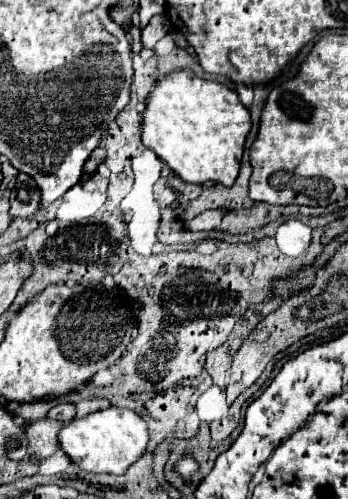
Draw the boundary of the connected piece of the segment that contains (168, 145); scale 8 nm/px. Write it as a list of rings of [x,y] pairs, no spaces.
[[[176,70],[156,82],[142,114],[142,142],[178,178],[190,184],[220,182],[232,186],[240,172],[244,142],[252,128],[250,112],[224,84]]]

